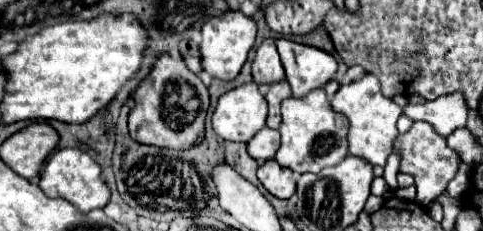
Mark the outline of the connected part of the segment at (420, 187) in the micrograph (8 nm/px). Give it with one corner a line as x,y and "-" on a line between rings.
415,122
409,132
399,134
399,138
395,142
395,152
401,154
401,168
399,170
415,176
417,202
423,206
427,206
441,192
445,192
447,184
457,174
459,164
461,164
461,158
447,146
447,138
437,134
429,122

